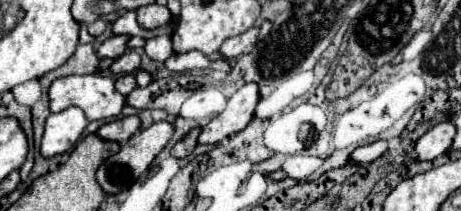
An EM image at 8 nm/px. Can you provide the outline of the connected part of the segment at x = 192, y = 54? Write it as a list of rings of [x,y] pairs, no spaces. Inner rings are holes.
[[[189,51],[189,53],[173,53],[167,61],[165,67],[169,71],[175,73],[185,73],[185,71],[193,71],[193,69],[215,69],[215,63],[211,63],[203,53],[199,51]]]

